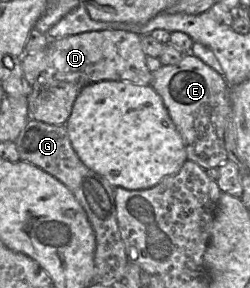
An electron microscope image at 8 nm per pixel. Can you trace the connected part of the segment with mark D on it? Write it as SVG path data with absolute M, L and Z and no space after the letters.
M100 30L50 39L46 50L46 67L31 85L32 91L27 96L31 119L52 125L65 125L73 104L81 90L100 81L130 81L135 84L151 85L153 73L146 64L146 53L142 47L141 36L125 30Z

